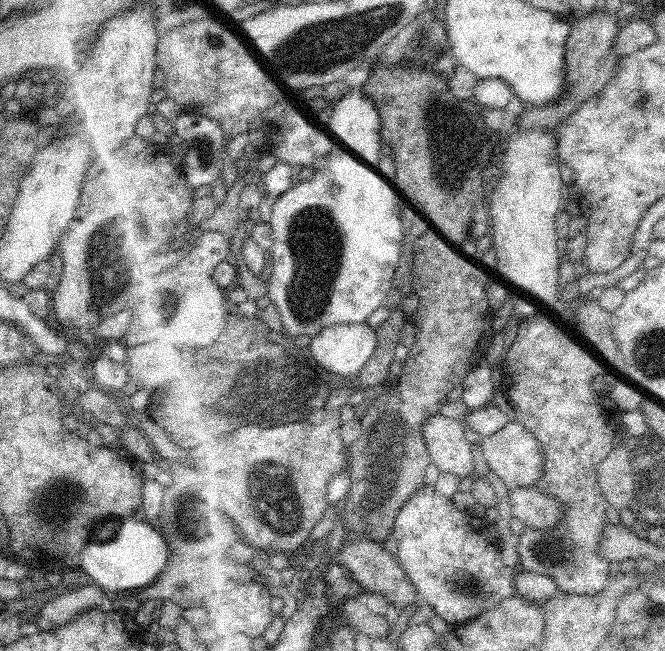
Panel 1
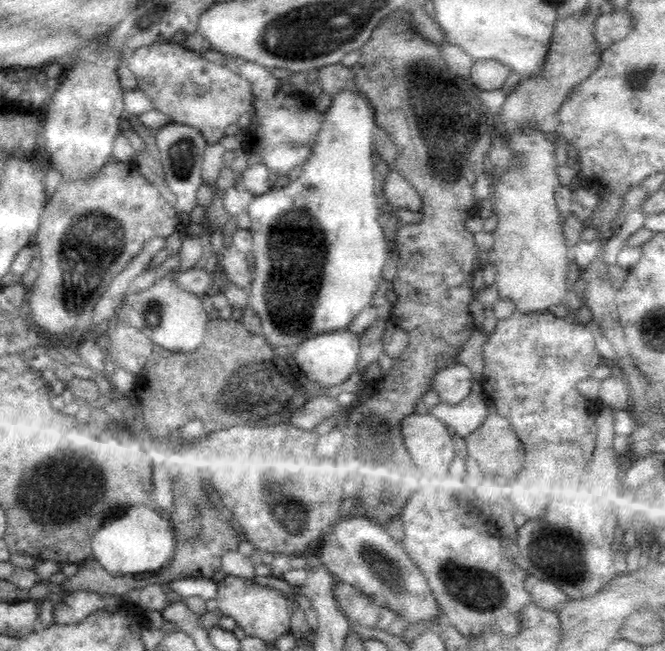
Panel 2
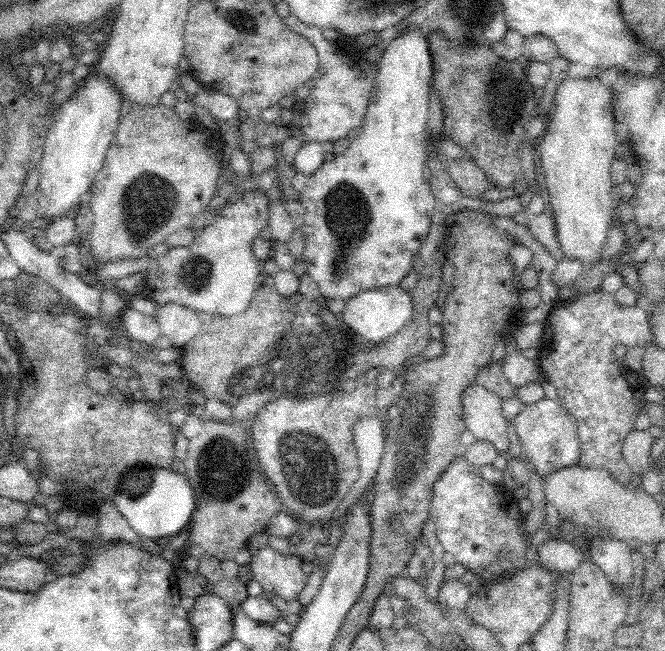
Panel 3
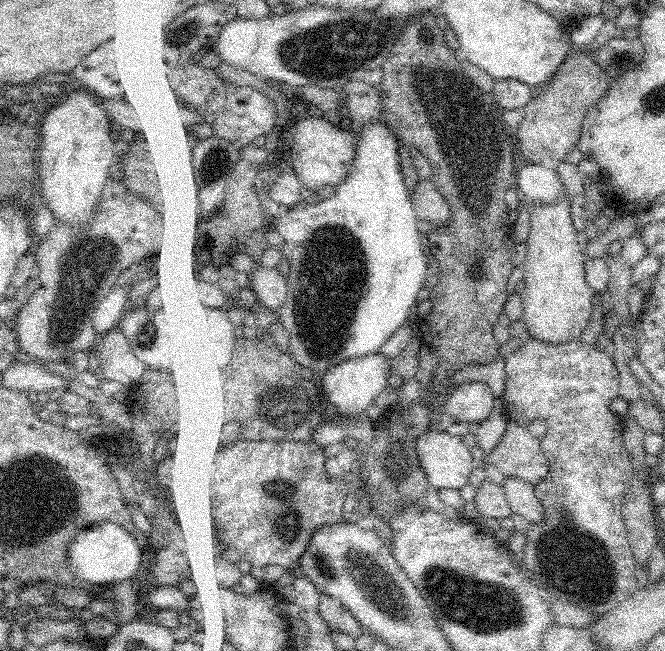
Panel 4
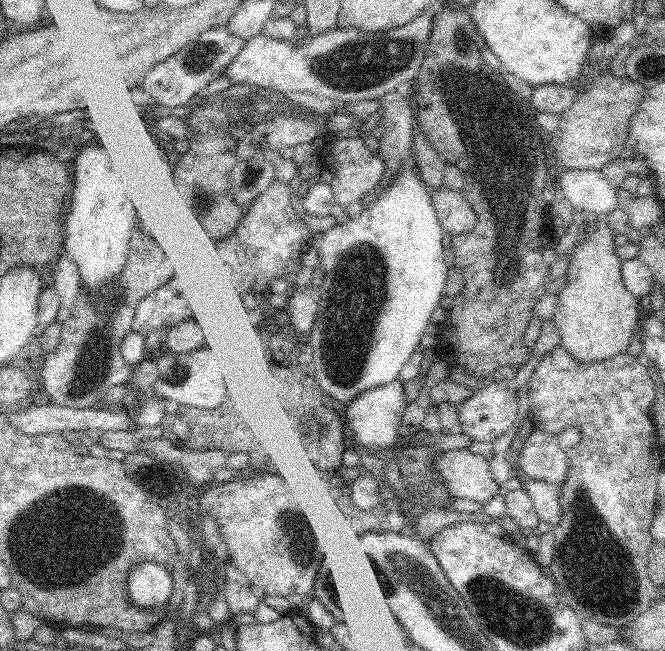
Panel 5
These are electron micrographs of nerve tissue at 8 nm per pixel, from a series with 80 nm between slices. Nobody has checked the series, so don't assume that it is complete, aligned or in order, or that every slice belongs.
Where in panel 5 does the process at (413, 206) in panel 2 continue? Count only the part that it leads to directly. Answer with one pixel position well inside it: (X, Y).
(456, 216)

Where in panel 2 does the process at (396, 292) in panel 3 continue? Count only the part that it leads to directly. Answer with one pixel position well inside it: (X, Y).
(330, 360)

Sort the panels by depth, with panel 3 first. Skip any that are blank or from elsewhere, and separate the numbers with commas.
3, 1, 2, 4, 5

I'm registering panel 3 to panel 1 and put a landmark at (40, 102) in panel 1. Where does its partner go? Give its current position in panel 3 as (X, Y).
(64, 63)

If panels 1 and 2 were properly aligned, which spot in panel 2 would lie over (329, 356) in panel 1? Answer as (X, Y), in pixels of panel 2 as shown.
(314, 356)

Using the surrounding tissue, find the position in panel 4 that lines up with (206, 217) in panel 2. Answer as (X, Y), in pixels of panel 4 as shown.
(233, 229)

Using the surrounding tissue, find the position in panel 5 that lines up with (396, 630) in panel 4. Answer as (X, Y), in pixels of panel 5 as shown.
(452, 640)

